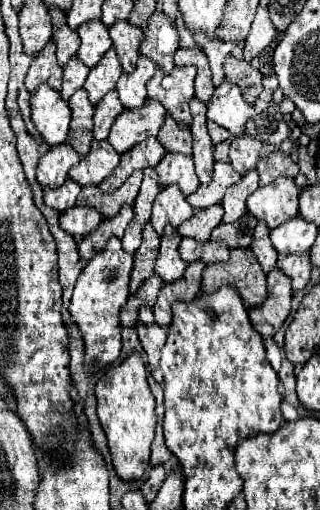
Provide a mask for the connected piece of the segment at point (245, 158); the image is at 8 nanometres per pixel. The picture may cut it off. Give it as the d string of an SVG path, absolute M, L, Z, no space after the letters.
M242 135L242 137L234 137L230 143L230 163L240 175L244 175L248 169L256 167L258 159L264 159L266 155L278 150L291 154L293 148L294 143L291 139L284 140L280 145L264 145L254 137Z

